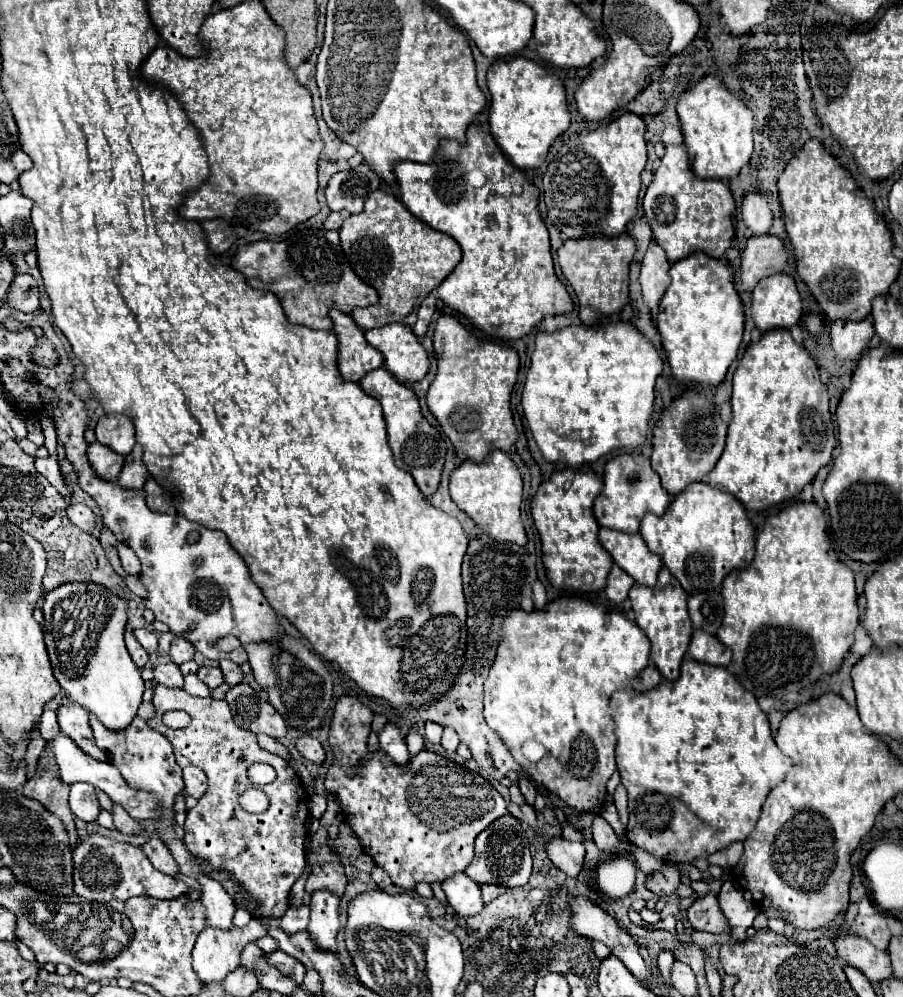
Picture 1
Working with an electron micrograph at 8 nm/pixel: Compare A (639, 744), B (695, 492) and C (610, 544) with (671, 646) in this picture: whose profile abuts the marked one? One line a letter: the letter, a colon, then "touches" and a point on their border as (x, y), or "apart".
A: touches (679, 673)
B: touches (676, 579)
C: touches (654, 584)

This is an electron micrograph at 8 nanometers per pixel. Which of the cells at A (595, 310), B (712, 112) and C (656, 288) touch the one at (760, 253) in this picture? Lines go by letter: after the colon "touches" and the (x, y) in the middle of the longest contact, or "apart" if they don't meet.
A: apart
B: apart
C: apart

